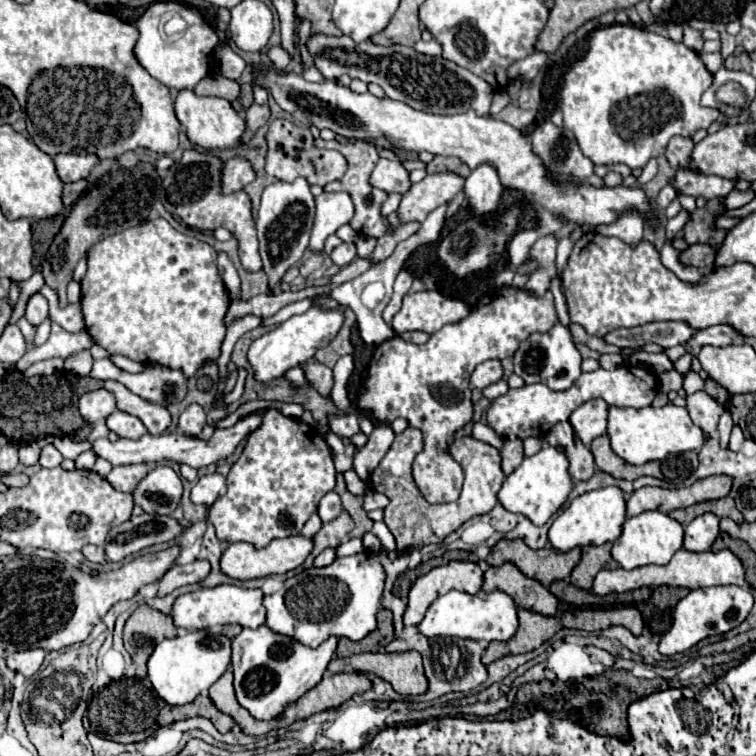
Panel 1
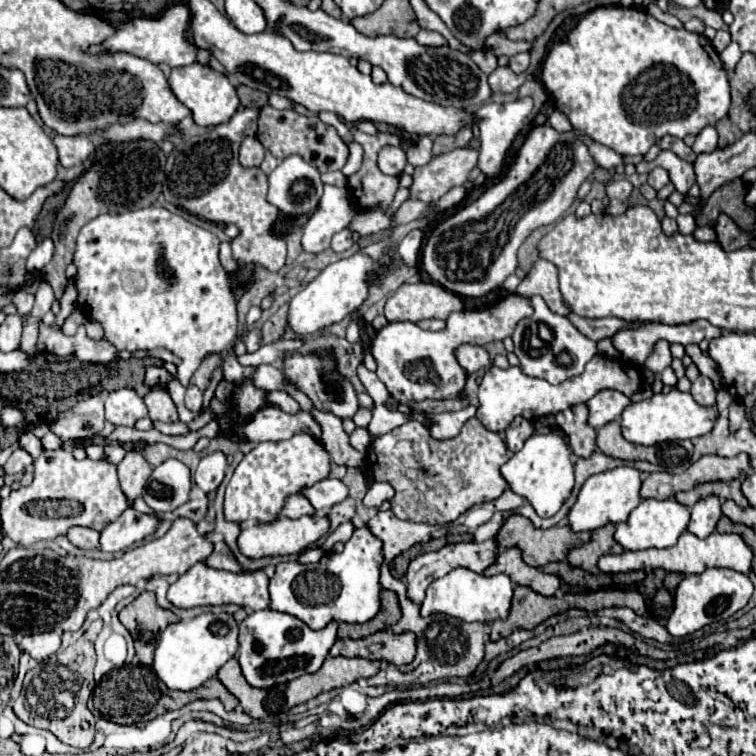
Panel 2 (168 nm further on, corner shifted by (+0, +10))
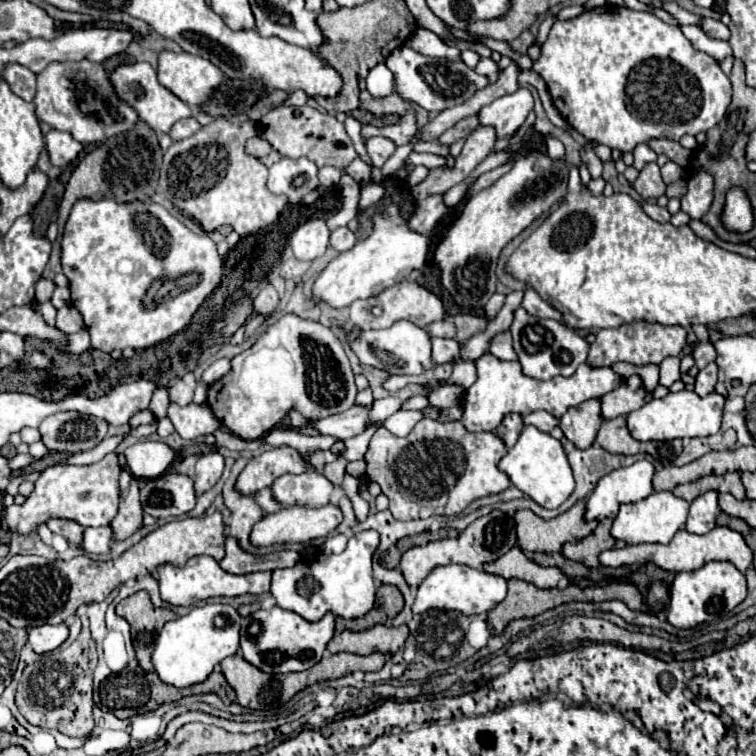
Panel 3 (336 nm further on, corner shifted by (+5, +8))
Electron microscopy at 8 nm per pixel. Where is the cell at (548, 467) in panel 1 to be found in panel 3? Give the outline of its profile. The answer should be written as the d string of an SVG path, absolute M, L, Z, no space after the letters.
M527 425L521 431L517 443L499 461L499 469L509 475L511 483L515 487L519 487L525 495L529 495L531 499L535 499L539 505L543 505L547 509L557 509L575 489L573 471L571 471L571 465L567 461L567 455L563 451L561 443L557 439L553 439L551 435L539 431L533 425Z

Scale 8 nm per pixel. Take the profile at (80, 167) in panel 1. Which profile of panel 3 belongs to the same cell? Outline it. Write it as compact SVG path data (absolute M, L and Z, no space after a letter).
M51 129L45 135L45 147L49 153L49 161L55 167L67 167L71 161L77 159L77 155L83 149L83 145L75 141L67 131L57 131L57 129Z

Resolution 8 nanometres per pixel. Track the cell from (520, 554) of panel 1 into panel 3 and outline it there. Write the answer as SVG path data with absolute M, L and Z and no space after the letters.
M581 499L579 503L575 503L569 511L553 517L553 519L541 519L539 515L535 515L533 511L529 509L521 509L517 511L515 515L515 521L517 521L517 537L519 537L519 545L527 551L543 551L543 553L557 553L561 551L563 543L569 543L569 541L579 541L583 537L587 537L595 527L597 527L597 521L591 521L587 523L583 519L585 515L585 499Z

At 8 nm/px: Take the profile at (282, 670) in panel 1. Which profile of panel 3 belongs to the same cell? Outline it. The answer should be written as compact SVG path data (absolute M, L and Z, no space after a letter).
M273 607L271 611L259 609L251 613L241 627L241 653L243 657L265 673L291 673L305 671L321 661L329 639L333 637L335 615L327 613L319 621L307 621L301 615Z

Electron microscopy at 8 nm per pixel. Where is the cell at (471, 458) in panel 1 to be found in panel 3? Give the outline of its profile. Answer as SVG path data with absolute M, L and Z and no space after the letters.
M423 419L411 429L407 437L397 437L387 429L377 429L363 461L367 479L379 483L381 491L389 497L389 511L393 517L399 521L409 521L431 515L459 515L471 501L505 491L511 485L511 479L497 469L497 463L505 453L507 447L495 433L469 433L459 421L441 423Z

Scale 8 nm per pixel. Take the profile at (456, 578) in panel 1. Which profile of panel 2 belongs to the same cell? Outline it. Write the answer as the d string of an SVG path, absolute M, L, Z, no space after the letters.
M490 539L486 543L456 543L456 545L446 545L440 551L434 553L424 553L418 555L406 573L406 587L408 587L408 599L416 605L420 605L420 601L424 601L424 591L426 587L436 579L442 577L444 573L452 571L454 567L464 567L464 569L472 569L474 573L482 573L488 565L492 565L496 559L496 541Z

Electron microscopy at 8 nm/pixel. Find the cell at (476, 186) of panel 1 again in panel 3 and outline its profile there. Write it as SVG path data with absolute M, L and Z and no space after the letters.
M519 87L511 95L497 97L491 105L479 111L481 125L493 125L497 137L511 137L525 123L529 111L533 109L533 95L527 87Z

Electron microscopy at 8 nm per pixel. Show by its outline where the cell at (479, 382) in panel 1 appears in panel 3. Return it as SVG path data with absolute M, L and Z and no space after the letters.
M431 337L433 343L433 361L435 363L449 363L459 357L459 343L455 339L441 339L441 337Z

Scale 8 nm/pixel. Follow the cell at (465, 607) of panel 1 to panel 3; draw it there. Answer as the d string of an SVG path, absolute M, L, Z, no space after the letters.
M443 565L435 567L427 579L419 585L413 611L415 613L425 613L427 609L451 609L451 611L461 611L463 615L477 615L477 613L487 613L493 609L497 603L501 603L507 595L507 581L499 575L463 567L463 565Z

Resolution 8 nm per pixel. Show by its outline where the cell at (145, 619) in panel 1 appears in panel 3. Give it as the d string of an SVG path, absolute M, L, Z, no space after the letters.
M137 591L131 597L119 601L117 615L129 621L139 667L151 673L153 671L151 653L155 647L157 633L163 629L167 621L177 619L177 615L167 607L155 607L147 591Z

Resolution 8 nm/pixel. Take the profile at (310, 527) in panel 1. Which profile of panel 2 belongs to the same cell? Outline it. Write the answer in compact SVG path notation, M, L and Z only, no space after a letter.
M290 495L286 499L286 505L284 505L284 511L282 511L288 519L300 519L304 515L312 515L316 513L316 509L312 509L312 503L302 497L302 495Z

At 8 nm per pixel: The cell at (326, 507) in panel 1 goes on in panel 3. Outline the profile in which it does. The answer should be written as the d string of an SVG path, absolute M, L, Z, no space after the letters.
M303 471L303 475L281 475L271 483L271 491L275 501L283 507L323 507L329 503L333 483L317 471Z

